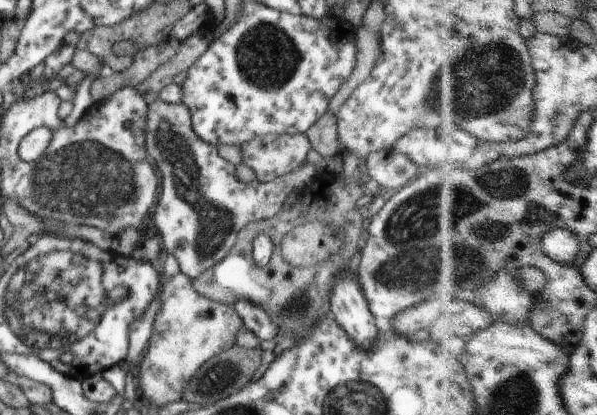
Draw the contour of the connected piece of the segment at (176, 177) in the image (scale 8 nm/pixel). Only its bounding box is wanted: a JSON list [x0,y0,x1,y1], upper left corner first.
[145,96,317,280]

